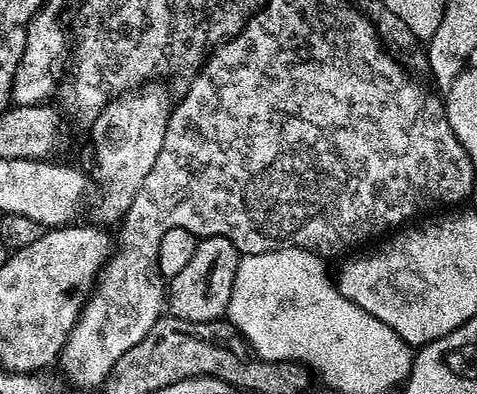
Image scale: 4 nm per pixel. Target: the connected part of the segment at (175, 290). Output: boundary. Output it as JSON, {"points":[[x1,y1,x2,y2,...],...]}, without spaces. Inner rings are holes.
{"points":[[226,238,201,239,196,256,175,278,169,279,168,310,173,317,189,322,217,322,226,314,236,280,240,255]]}

